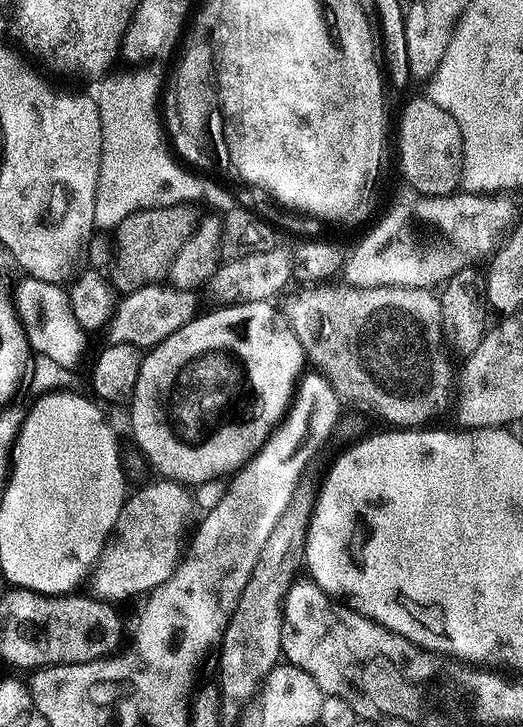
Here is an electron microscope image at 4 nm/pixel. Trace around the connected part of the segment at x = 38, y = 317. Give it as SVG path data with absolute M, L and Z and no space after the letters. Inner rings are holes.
M23 277L21 281L17 288L14 288L12 297L29 349L35 355L49 357L66 369L77 369L77 365L84 358L90 338L74 317L67 289L63 285L43 282L32 277Z

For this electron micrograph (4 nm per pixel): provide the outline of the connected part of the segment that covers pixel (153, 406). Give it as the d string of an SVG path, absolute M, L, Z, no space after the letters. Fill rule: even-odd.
M264 300L213 307L211 309L213 312L208 312L205 316L197 315L190 322L186 322L186 326L174 330L174 334L170 334L170 338L166 338L160 344L157 344L141 359L140 369L138 370L138 386L134 386L134 394L130 401L132 436L136 439L137 446L144 451L145 458L160 471L157 473L161 477L175 480L176 483L185 486L208 484L211 480L218 479L219 476L224 476L223 478L231 477L268 441L270 433L283 420L288 412L288 405L292 402L296 385L305 371L306 357L304 347L298 342L298 338L288 324L288 320L284 317L283 311L277 305L275 308L274 305L275 303Z

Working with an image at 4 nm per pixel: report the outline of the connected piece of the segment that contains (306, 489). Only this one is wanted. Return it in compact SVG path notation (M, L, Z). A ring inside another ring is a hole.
M304 478L290 494L289 505L278 518L270 538L266 538L266 546L262 546L262 554L258 554L258 562L254 562L250 582L246 582L246 590L242 590L234 614L228 620L224 636L218 645L218 687L225 705L240 706L251 700L270 674L270 670L281 663L284 599L292 585L297 583L299 576L296 575L305 567L306 538L310 518L316 508L317 491L317 481Z

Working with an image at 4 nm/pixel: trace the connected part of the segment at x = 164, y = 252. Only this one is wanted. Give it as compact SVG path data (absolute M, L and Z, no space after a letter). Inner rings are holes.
M191 203L171 204L161 208L143 208L126 218L114 229L116 257L112 260L110 283L117 293L127 294L148 284L163 281L178 250L196 229L198 215Z

